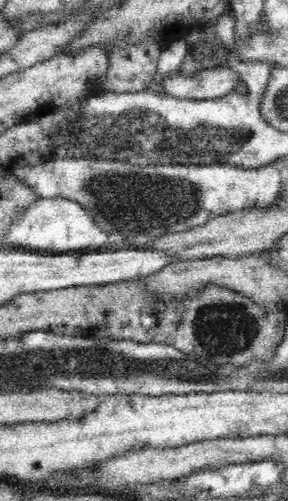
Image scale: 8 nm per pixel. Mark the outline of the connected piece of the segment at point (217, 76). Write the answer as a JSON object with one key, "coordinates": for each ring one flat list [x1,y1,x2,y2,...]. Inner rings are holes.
{"coordinates":[[230,66,214,67,194,74,173,72,163,82,163,90,172,98,216,100,230,94,241,78]]}

